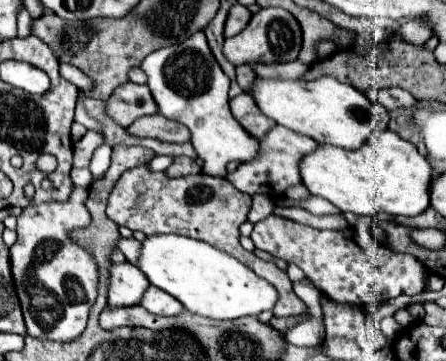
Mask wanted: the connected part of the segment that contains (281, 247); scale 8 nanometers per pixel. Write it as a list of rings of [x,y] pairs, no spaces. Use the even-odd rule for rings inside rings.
[[[269,215],[253,227],[251,239],[257,249],[299,265],[305,277],[309,277],[317,289],[337,303],[363,307],[369,303],[383,303],[399,295],[413,297],[425,291],[425,267],[413,255],[395,253],[380,243],[367,245],[367,251],[363,251],[355,237],[349,238],[343,231],[319,231],[279,215]]]

